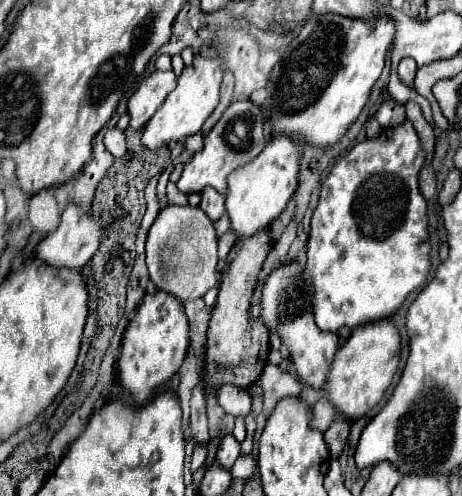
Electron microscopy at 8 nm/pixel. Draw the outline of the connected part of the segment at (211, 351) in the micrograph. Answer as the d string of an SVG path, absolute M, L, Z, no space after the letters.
M268 229L254 233L252 237L242 237L234 243L228 263L222 271L218 301L212 309L208 325L208 343L206 343L206 361L204 375L206 383L218 389L224 383L234 383L236 387L246 389L256 383L268 361L268 329L260 319L250 317L250 301L258 283L258 273L266 255L272 249L272 237Z

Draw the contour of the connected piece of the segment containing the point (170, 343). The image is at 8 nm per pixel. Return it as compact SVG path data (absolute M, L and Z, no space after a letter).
M164 291L146 295L136 311L134 321L124 333L122 351L118 357L118 377L122 385L132 393L136 403L144 403L160 383L168 381L178 371L186 349L188 319L182 311L182 303Z

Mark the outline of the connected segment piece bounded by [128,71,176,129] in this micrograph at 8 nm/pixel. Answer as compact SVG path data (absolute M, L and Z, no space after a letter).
M156 71L150 77L142 79L136 91L128 99L130 127L142 129L174 87L176 87L176 77L172 71Z

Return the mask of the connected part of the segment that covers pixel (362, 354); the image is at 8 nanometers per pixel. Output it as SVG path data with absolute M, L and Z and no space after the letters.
M392 319L372 321L368 325L352 329L348 341L338 349L330 365L326 383L328 401L336 407L340 415L348 417L348 421L364 417L390 387L398 363L400 363L400 333Z

